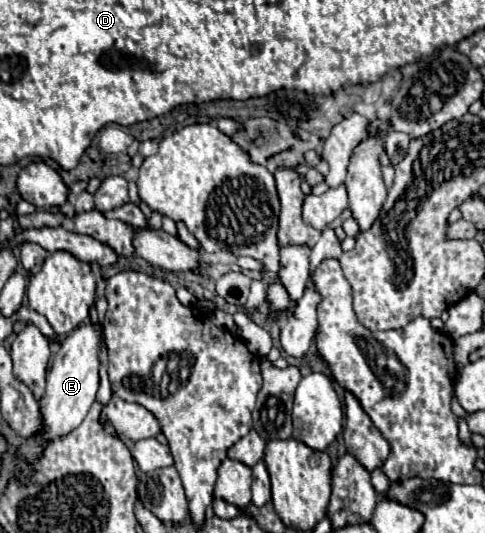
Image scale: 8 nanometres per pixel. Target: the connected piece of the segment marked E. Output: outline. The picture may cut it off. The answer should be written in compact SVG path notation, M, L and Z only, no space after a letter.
M85 323L73 329L73 333L69 333L65 341L61 343L61 349L53 357L51 371L47 373L47 391L45 391L45 397L41 399L41 415L43 415L45 431L35 435L21 447L25 463L31 463L41 453L45 443L53 441L59 435L69 433L85 419L89 407L95 401L97 389L99 389L99 365L101 365L99 345L101 341L103 341L101 323Z

